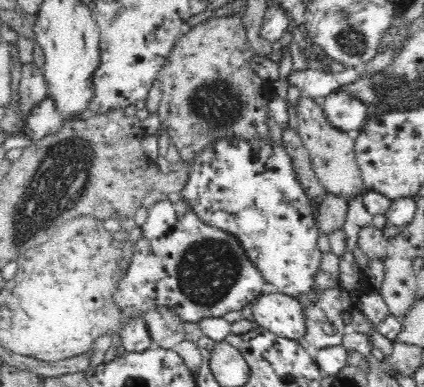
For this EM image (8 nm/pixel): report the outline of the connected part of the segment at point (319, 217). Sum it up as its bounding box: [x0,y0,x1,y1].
[316,192,349,233]

